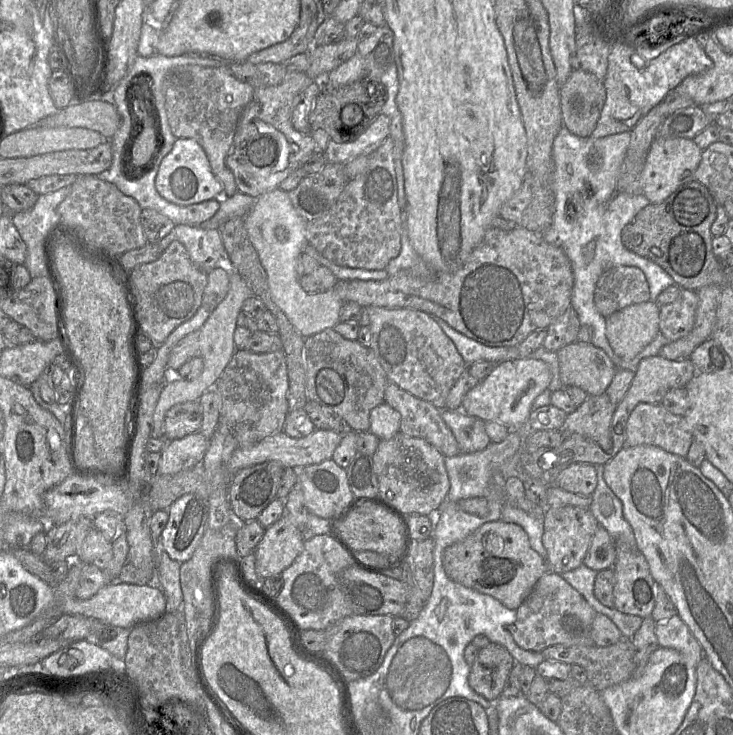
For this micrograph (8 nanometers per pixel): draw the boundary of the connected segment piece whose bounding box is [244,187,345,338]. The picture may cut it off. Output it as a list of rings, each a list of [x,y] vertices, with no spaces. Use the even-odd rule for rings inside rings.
[[[278,187],[259,196],[244,220],[248,237],[267,273],[271,297],[292,325],[304,338],[326,329],[333,329],[340,321],[340,313],[345,302],[335,289],[310,294],[301,287],[296,266],[308,243],[306,238],[308,221],[298,214],[289,193]],[[280,229],[286,231],[283,239],[277,235]]]

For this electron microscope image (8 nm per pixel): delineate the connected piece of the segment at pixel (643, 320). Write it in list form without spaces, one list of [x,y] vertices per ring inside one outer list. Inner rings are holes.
[[[656,302],[627,306],[606,318],[606,337],[613,351],[625,361],[637,356],[659,333]]]

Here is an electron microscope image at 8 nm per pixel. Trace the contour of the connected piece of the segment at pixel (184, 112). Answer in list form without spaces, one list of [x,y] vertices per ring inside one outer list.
[[[196,64],[171,68],[163,80],[168,122],[176,138],[191,138],[204,149],[211,169],[221,182],[223,196],[238,192],[234,175],[226,165],[242,111],[252,100],[256,88],[237,79],[229,66],[205,67]]]

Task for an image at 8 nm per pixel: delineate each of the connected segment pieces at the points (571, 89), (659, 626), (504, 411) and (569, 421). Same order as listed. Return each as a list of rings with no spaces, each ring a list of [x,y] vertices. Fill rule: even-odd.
[[[573,70],[559,93],[563,125],[574,135],[589,137],[605,103],[603,81],[589,72]]]
[[[679,616],[657,622],[655,624],[655,634],[659,647],[677,650],[694,666],[697,666],[704,658],[701,645]]]
[[[521,357],[502,361],[465,395],[461,405],[468,415],[485,422],[498,422],[510,429],[522,429],[528,425],[534,400],[548,388],[550,382],[550,368],[540,359]]]
[[[606,393],[589,396],[574,412],[567,415],[561,430],[566,434],[587,436],[599,443],[603,449],[608,450],[612,447],[610,426],[616,406]]]

